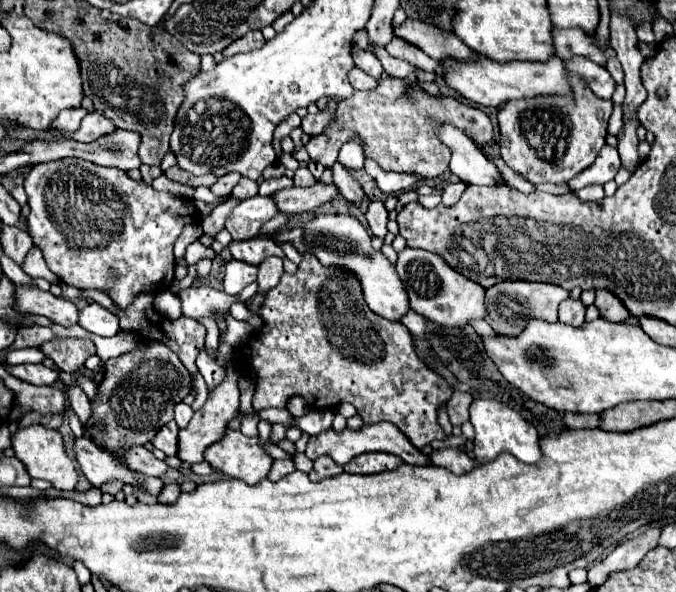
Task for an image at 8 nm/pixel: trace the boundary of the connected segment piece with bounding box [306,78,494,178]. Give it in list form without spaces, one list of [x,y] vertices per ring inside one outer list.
[[[402,78],[380,80],[376,90],[356,90],[352,98],[344,98],[336,106],[336,120],[326,128],[326,132],[312,136],[306,150],[314,162],[322,166],[332,166],[344,142],[354,140],[362,146],[364,156],[378,162],[382,170],[412,172],[424,178],[442,176],[448,170],[448,158],[452,152],[432,130],[432,122],[452,122],[480,148],[494,142],[494,126],[486,112],[464,104],[450,96],[432,96],[418,82],[408,86]]]

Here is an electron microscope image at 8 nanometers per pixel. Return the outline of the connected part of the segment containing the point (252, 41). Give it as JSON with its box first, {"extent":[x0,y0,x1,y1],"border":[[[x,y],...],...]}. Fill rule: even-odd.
{"extent":[222,30,264,56],"border":[[[252,30],[252,32],[248,32],[246,36],[242,36],[242,38],[238,38],[236,42],[232,42],[222,54],[224,54],[224,56],[234,56],[234,54],[240,54],[240,52],[256,50],[256,48],[260,48],[262,44],[264,44],[262,32],[260,32],[260,30]]]}

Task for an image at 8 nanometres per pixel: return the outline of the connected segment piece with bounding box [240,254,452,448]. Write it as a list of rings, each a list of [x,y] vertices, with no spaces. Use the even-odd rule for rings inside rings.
[[[302,254],[302,262],[294,274],[284,274],[268,294],[260,308],[264,326],[260,336],[252,336],[250,344],[242,348],[242,356],[258,374],[254,392],[254,410],[284,408],[288,398],[302,396],[312,410],[328,410],[340,402],[350,402],[364,424],[392,422],[396,424],[416,448],[430,444],[432,440],[444,440],[446,434],[438,424],[438,408],[452,398],[452,386],[438,372],[430,370],[418,360],[412,336],[406,326],[380,318],[364,302],[360,280],[338,266],[322,266],[314,254]]]

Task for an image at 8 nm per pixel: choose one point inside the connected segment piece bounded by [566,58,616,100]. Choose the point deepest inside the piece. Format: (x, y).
(595, 76)

